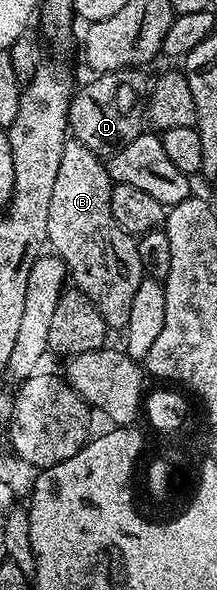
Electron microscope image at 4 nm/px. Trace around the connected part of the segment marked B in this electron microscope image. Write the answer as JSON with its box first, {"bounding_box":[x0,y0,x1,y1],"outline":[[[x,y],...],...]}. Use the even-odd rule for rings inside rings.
{"bounding_box":[48,138,144,331],"outline":[[[70,138],[63,147],[61,165],[58,166],[57,181],[54,182],[53,197],[50,200],[48,241],[51,249],[64,261],[75,287],[88,296],[93,305],[102,314],[103,320],[113,331],[127,329],[130,310],[134,296],[144,279],[142,267],[144,261],[140,256],[137,239],[117,224],[113,218],[112,185],[107,165],[101,157],[87,150],[86,146]]]}

